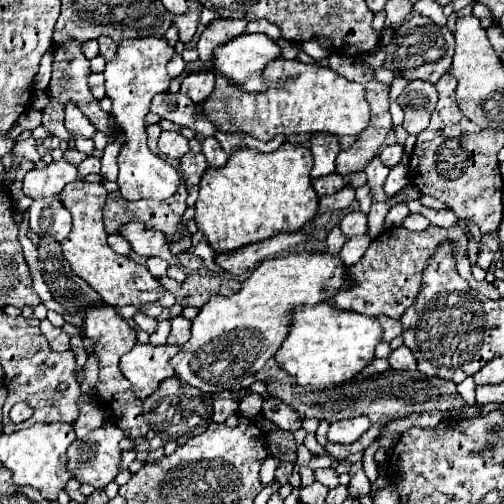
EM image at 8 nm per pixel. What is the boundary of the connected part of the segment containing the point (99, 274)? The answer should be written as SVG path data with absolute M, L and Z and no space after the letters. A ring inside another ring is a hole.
M72 181L60 191L60 203L72 213L72 231L62 241L62 251L68 263L72 265L72 271L88 281L90 287L94 287L102 299L108 305L152 305L158 299L164 297L164 287L158 279L152 277L148 267L134 263L130 257L122 257L112 251L112 247L106 243L106 231L102 223L102 207L106 201L106 189L102 183L90 183L90 181Z

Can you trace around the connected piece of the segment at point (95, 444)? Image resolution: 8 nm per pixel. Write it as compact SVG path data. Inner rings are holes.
M102 425L84 439L68 447L68 471L80 483L104 489L116 475L120 465L120 439L124 431L114 425Z

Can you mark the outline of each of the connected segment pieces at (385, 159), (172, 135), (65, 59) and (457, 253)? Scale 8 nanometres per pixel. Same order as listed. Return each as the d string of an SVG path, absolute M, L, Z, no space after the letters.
M396 143L396 145L384 147L384 149L380 151L380 159L382 159L382 163L384 163L386 167L394 167L394 165L402 159L402 153L404 153L404 147Z
M162 131L158 139L158 149L160 149L160 155L168 159L178 159L190 151L188 139L178 131Z
M66 41L66 43L54 43L54 63L52 63L52 81L48 85L46 91L38 91L32 95L32 101L30 101L30 109L36 109L36 111L42 111L46 105L50 105L52 101L58 101L60 105L66 105L66 103L76 103L76 107L92 121L92 125L106 133L106 135L112 135L118 125L114 121L114 117L106 111L100 109L100 101L98 99L90 99L90 89L88 89L88 73L90 73L90 61L82 55L82 43L76 43L76 41Z
M430 225L430 227L424 229L424 231L408 231L408 229L404 229L404 227L384 229L384 233L378 235L378 237L370 243L370 247L368 247L368 251L364 253L364 257L362 257L356 265L350 265L350 267L348 267L348 279L352 281L352 285L350 285L348 289L336 291L336 295L330 297L330 299L324 301L324 303L332 305L332 307L338 307L338 309L346 309L346 311L356 311L356 313L362 313L362 315L370 315L370 317L374 317L374 315L388 315L388 317L392 317L392 319L400 319L402 313L410 307L410 303L414 303L418 291L422 289L422 275L424 275L424 269L426 269L428 261L432 259L434 251L440 247L440 243L446 241L446 239L452 243L452 257L456 259L456 267L458 267L460 277L466 279L466 281L470 283L470 287L476 289L478 293L482 293L484 297L488 297L488 299L500 299L500 293L496 291L496 287L494 287L492 283L488 283L488 281L476 281L476 279L472 277L470 261L468 261L468 249L466 249L468 239L466 239L462 227L456 225L456 227L452 227L452 229L442 229L442 227Z

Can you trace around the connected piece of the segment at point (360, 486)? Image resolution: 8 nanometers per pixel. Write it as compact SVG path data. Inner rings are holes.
M354 463L352 469L350 469L350 475L352 477L350 477L350 485L348 485L348 495L352 499L358 499L362 495L368 495L370 489L372 489L372 485L370 485L368 477L362 471L362 463Z

